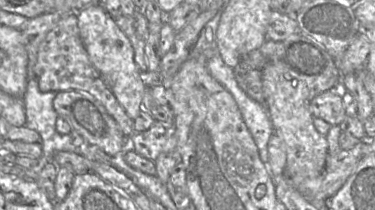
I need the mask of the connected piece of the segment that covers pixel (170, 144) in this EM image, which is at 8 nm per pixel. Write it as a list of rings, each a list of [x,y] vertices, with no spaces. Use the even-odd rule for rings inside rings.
[[[154,123],[149,129],[129,136],[125,152],[134,151],[154,161],[162,152],[175,150],[176,143],[174,125],[164,127],[160,123]]]

